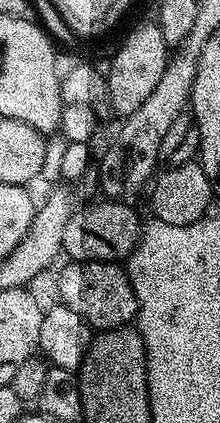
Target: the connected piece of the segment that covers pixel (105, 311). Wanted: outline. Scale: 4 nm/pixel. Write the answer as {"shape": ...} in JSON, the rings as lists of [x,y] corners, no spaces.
{"shape":[[[113,261],[67,263],[59,273],[58,300],[65,307],[77,311],[77,315],[81,315],[81,319],[85,319],[95,331],[130,326],[139,312],[139,304],[127,278],[126,268]]]}

